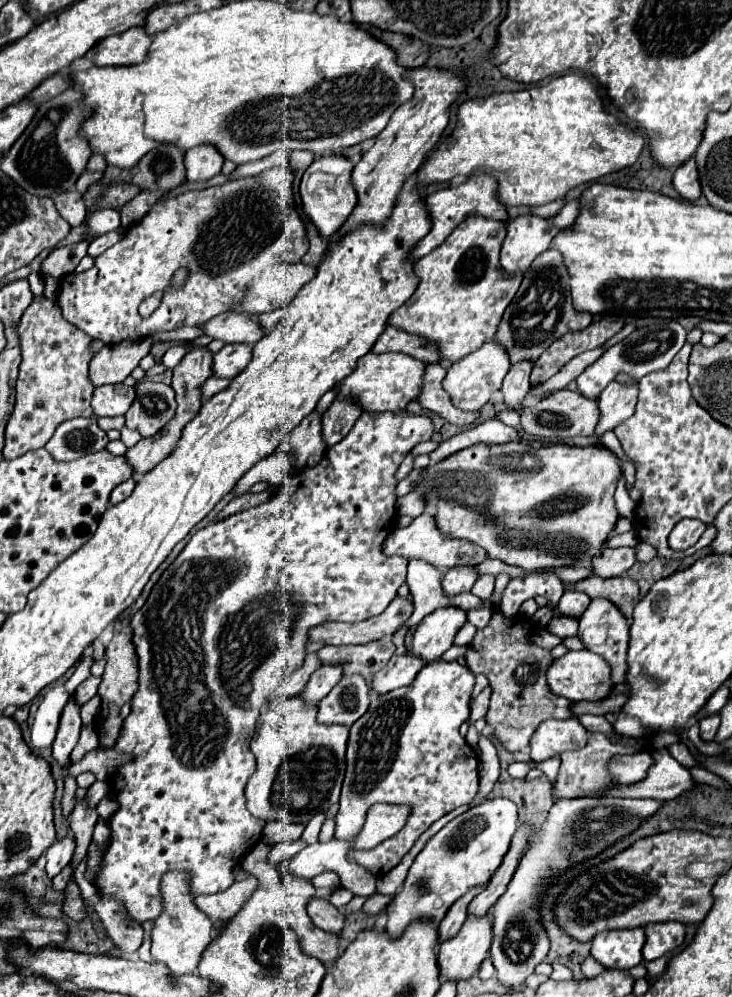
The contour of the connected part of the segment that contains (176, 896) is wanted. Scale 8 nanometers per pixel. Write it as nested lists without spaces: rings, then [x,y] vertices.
[[[167,871],[167,873],[163,873],[159,891],[161,891],[163,911],[153,921],[153,929],[149,933],[151,957],[155,961],[165,963],[171,969],[171,973],[175,973],[175,975],[193,973],[197,969],[197,963],[199,963],[203,949],[213,939],[213,923],[193,903],[195,897],[191,893],[191,873],[189,871]]]

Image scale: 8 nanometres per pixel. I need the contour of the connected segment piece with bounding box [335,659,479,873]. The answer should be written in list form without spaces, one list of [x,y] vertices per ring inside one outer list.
[[[435,659],[423,665],[409,687],[399,687],[373,699],[367,713],[353,723],[335,837],[353,839],[373,803],[407,803],[413,811],[407,825],[391,841],[383,841],[383,845],[369,851],[351,851],[351,861],[371,873],[391,871],[439,817],[475,797],[479,757],[459,735],[461,723],[469,717],[473,685],[475,675],[465,663]]]

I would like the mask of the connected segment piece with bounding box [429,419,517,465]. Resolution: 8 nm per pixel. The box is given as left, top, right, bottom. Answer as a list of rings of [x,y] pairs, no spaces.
[[[491,419],[491,421],[483,421],[479,425],[473,425],[469,427],[467,431],[439,443],[439,447],[429,455],[431,457],[431,463],[439,463],[447,457],[451,457],[453,453],[461,451],[461,449],[467,449],[471,445],[479,445],[479,443],[485,443],[485,445],[497,445],[497,443],[507,443],[511,435],[517,435],[517,431],[513,427],[507,427],[505,423],[501,423],[499,419]]]

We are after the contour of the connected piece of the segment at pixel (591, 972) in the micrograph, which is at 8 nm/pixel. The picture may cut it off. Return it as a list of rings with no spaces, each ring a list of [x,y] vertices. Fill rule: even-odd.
[[[591,955],[581,963],[581,971],[583,971],[583,975],[585,977],[595,977],[595,975],[599,975],[599,973],[603,973],[603,965],[599,965]]]

